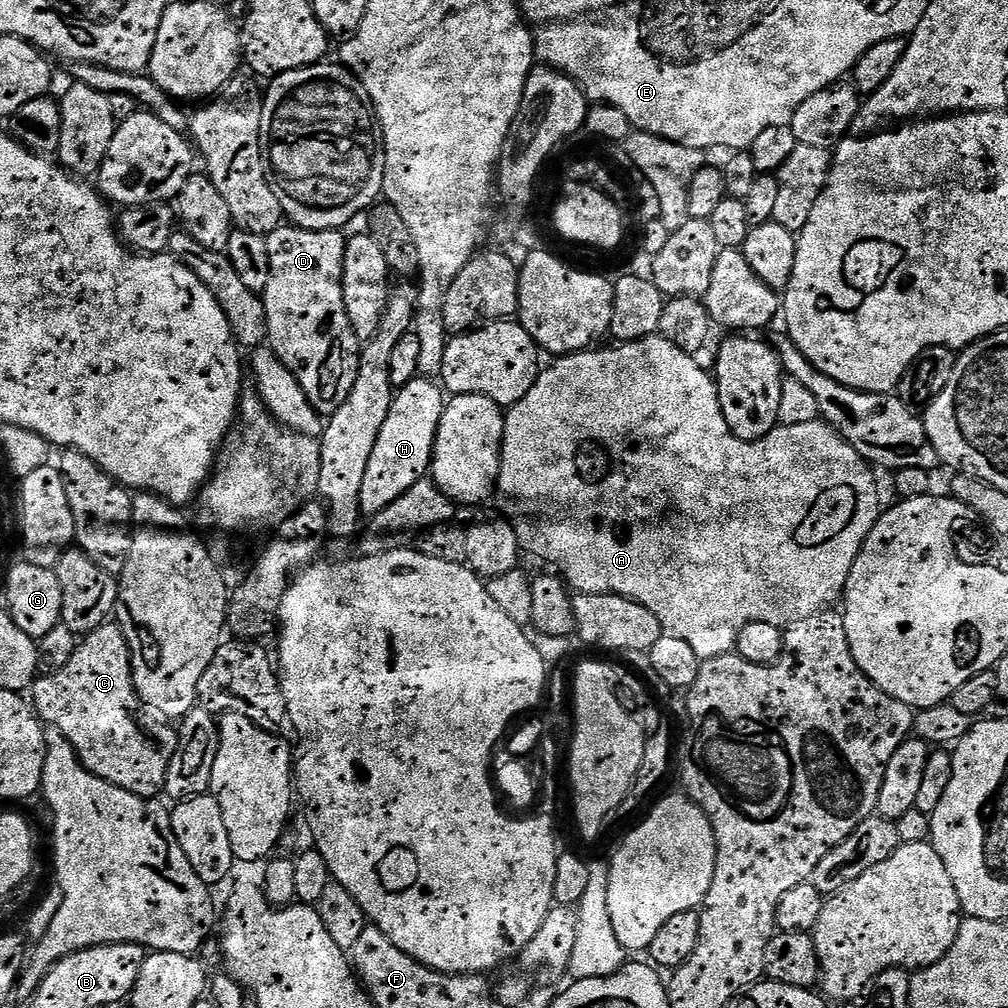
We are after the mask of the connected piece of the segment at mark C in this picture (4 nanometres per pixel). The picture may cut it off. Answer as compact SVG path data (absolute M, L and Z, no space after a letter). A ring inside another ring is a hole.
M106 622L95 628L77 643L74 658L70 658L66 666L57 672L45 671L30 689L30 703L48 728L56 728L66 737L87 772L93 772L98 778L135 796L156 798L163 793L166 770L170 770L170 762L174 758L178 732L173 725L172 728L168 725L171 723L157 718L136 693L132 655L119 623Z

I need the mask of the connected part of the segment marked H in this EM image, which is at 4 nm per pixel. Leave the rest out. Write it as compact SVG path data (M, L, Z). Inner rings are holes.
M415 378L395 393L386 423L382 425L363 475L360 511L365 517L371 518L386 510L386 506L402 498L414 482L429 475L438 422L442 422L445 403L445 389L432 378Z

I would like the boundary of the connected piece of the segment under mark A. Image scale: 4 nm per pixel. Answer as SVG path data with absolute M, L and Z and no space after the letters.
M657 334L647 336L645 340L635 340L632 344L621 343L616 348L604 348L601 352L597 350L585 350L583 352L574 352L570 356L561 356L555 362L543 369L540 377L534 382L534 386L530 386L530 394L526 394L526 398L522 398L522 402L512 405L507 409L504 418L504 445L502 446L502 454L500 455L500 482L498 485L499 495L505 496L506 499L512 500L512 512L515 523L522 526L520 532L520 542L525 553L533 552L536 556L541 556L544 560L549 560L553 564L553 569L559 570L565 581L577 593L593 596L594 594L602 594L607 596L625 596L627 600L636 600L642 606L646 606L660 623L661 629L667 635L674 638L682 638L682 642L687 642L693 648L694 654L698 654L701 661L713 660L715 656L729 655L735 649L738 638L742 634L742 630L746 626L750 626L754 622L770 622L774 627L784 630L789 624L798 622L802 618L810 618L816 612L825 611L829 606L841 599L844 595L844 587L850 578L850 570L854 566L854 562L858 558L858 554L862 550L862 546L866 542L866 538L870 534L870 530L874 530L874 526L878 522L882 511L882 503L880 504L880 488L876 485L877 473L870 467L868 461L863 460L858 454L858 450L854 450L854 446L850 446L836 433L831 426L825 424L823 419L814 422L802 422L801 424L780 424L772 429L770 434L766 434L760 440L743 440L738 438L730 430L730 426L726 422L726 418L722 414L722 402L718 398L718 390L712 372L707 372L698 366L698 362L694 360L691 352L684 352L674 342L665 340L664 337Z

